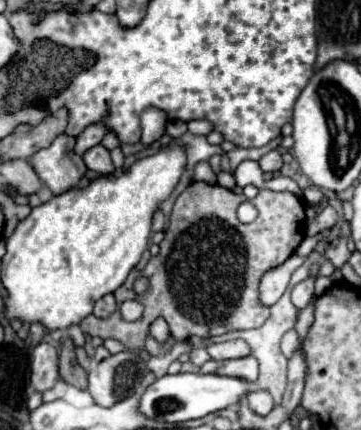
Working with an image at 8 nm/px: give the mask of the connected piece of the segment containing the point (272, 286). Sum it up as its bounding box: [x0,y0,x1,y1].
[259,255,303,305]

